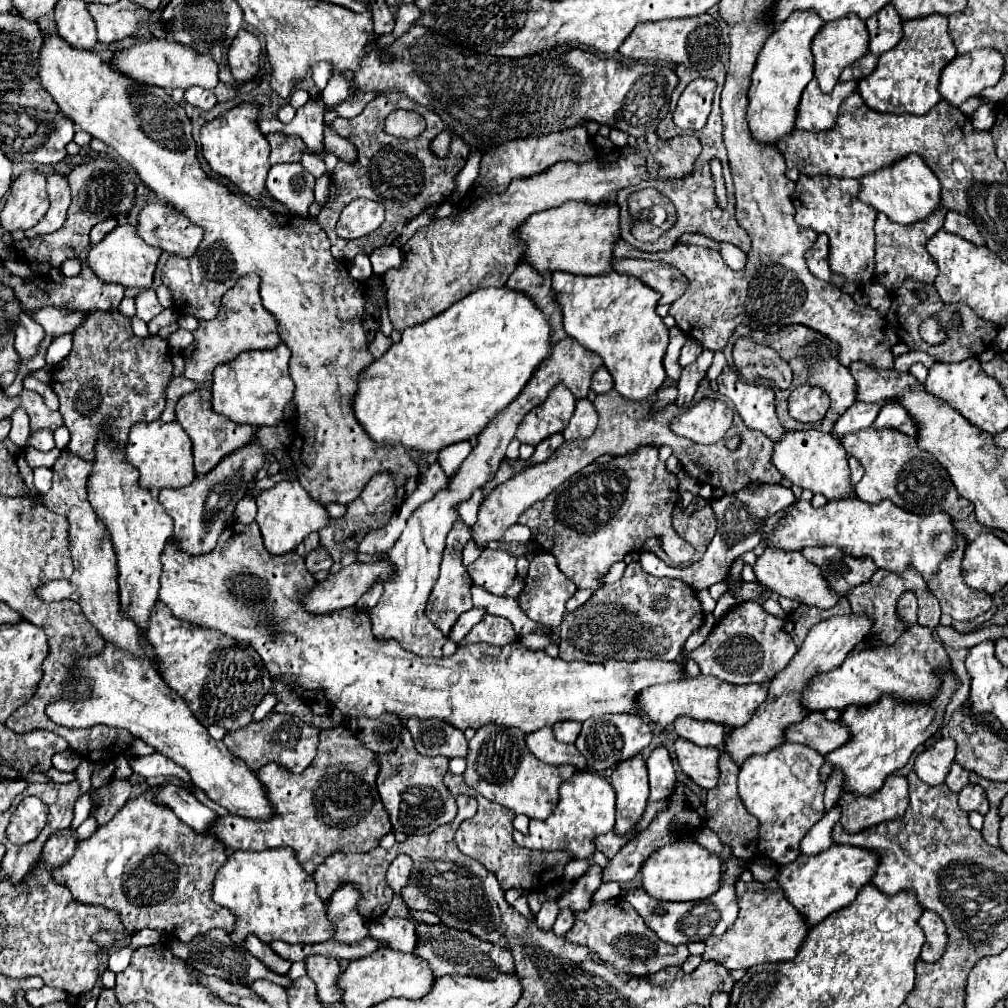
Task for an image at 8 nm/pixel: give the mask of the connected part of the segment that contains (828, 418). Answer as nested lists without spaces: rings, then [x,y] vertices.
[[[740,325],[740,327],[734,331],[734,335],[730,337],[728,345],[724,347],[726,359],[732,357],[732,345],[734,345],[734,341],[740,339],[740,337],[752,337],[752,339],[760,341],[762,345],[774,347],[774,349],[782,355],[782,359],[786,359],[786,361],[790,363],[790,367],[792,367],[792,371],[794,371],[792,387],[810,383],[810,385],[822,385],[822,387],[828,391],[830,401],[832,401],[832,403],[830,403],[830,409],[828,409],[828,413],[824,415],[822,421],[816,421],[816,423],[814,423],[814,429],[824,431],[824,433],[826,433],[826,431],[832,431],[836,419],[856,401],[856,383],[854,383],[850,371],[848,371],[844,365],[838,363],[838,357],[836,357],[836,355],[838,355],[838,347],[836,347],[830,339],[826,339],[824,335],[818,335],[818,331],[814,331],[814,329],[810,329],[810,327],[804,327],[804,325],[788,325],[788,327],[784,327],[784,329],[780,329],[780,331],[776,331],[776,333],[772,335],[772,333],[764,333],[764,331],[754,331],[754,329],[750,329],[748,325]]]

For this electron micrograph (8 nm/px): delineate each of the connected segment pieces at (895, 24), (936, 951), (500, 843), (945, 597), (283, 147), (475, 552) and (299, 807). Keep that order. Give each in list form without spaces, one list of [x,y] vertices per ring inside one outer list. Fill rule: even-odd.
[[[894,5],[884,7],[866,21],[870,33],[870,53],[882,55],[898,45],[902,39],[902,19],[896,13]]]
[[[924,911],[920,917],[920,927],[926,933],[926,947],[932,947],[932,959],[928,963],[936,963],[946,951],[946,943],[948,943],[946,925],[942,923],[938,913]]]
[[[448,773],[444,777],[444,783],[446,787],[452,791],[454,797],[458,795],[470,795],[470,797],[476,797],[478,801],[478,813],[468,819],[468,821],[462,821],[454,839],[456,839],[456,845],[458,849],[468,855],[468,857],[474,857],[478,859],[488,871],[492,871],[500,883],[500,887],[504,891],[516,887],[516,889],[524,889],[524,891],[544,891],[548,883],[556,883],[564,877],[564,865],[570,859],[570,855],[566,855],[566,851],[530,851],[530,849],[524,849],[520,845],[516,845],[516,841],[512,839],[512,833],[514,833],[514,811],[506,809],[506,807],[500,807],[488,799],[484,799],[482,795],[474,793],[472,787],[468,787],[462,779],[462,775],[452,775]]]
[[[956,531],[956,549],[940,563],[938,571],[928,581],[928,589],[936,595],[942,613],[956,621],[978,617],[992,607],[992,595],[968,587],[962,579],[960,563],[966,545],[968,539],[962,535],[962,531]]]
[[[268,133],[266,135],[270,147],[272,147],[272,163],[284,163],[284,161],[300,161],[302,153],[312,153],[304,141],[298,135],[286,135],[286,133]]]
[[[470,539],[470,541],[466,543],[466,547],[464,547],[464,565],[468,567],[470,563],[474,563],[474,559],[478,559],[480,553],[482,553],[482,549]]]
[[[346,725],[336,729],[320,731],[320,743],[318,753],[312,761],[312,765],[302,771],[300,775],[294,775],[280,767],[278,763],[268,763],[266,767],[256,771],[256,777],[260,785],[264,787],[264,793],[274,807],[274,815],[268,821],[256,821],[246,819],[240,815],[226,813],[212,823],[208,829],[208,835],[222,841],[232,851],[262,851],[262,849],[274,849],[274,847],[290,847],[296,853],[298,863],[304,867],[304,871],[314,873],[316,867],[330,855],[342,851],[342,853],[364,853],[374,847],[378,847],[378,841],[392,831],[390,819],[386,809],[380,803],[380,795],[376,789],[376,775],[378,775],[378,761],[372,751],[368,751],[362,741],[358,741]]]

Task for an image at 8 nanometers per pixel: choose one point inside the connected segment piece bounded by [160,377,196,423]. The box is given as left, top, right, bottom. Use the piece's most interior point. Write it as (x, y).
(179, 386)

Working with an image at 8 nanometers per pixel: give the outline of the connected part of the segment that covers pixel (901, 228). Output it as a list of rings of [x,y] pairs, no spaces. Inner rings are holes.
[[[938,207],[938,211],[934,211],[934,215],[930,215],[930,219],[924,219],[922,223],[900,225],[900,223],[892,223],[886,215],[878,213],[876,227],[874,227],[876,231],[876,277],[890,291],[896,291],[904,283],[906,277],[912,277],[922,283],[932,283],[938,277],[938,265],[926,251],[926,243],[938,229],[942,229],[944,217],[946,217],[946,211]]]

